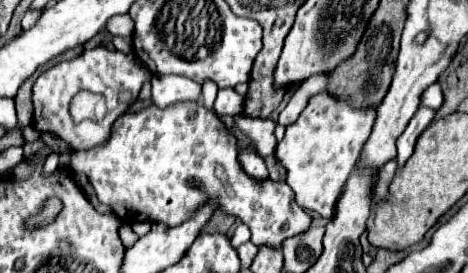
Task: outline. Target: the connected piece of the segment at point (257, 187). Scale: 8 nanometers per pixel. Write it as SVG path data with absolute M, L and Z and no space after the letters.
M176 102L168 108L148 106L136 114L122 114L112 124L110 138L104 144L98 144L90 150L72 152L70 168L86 174L96 190L96 198L102 204L110 206L114 214L126 224L164 222L166 226L178 226L178 222L190 218L190 212L202 206L206 198L218 198L218 206L226 214L244 220L244 224L252 232L250 242L258 248L280 248L286 238L306 232L310 226L310 216L296 204L290 186L272 180L254 182L252 178L248 178L248 174L238 162L234 140L226 134L224 126L220 124L222 122L214 114L214 110L208 110L198 102Z

